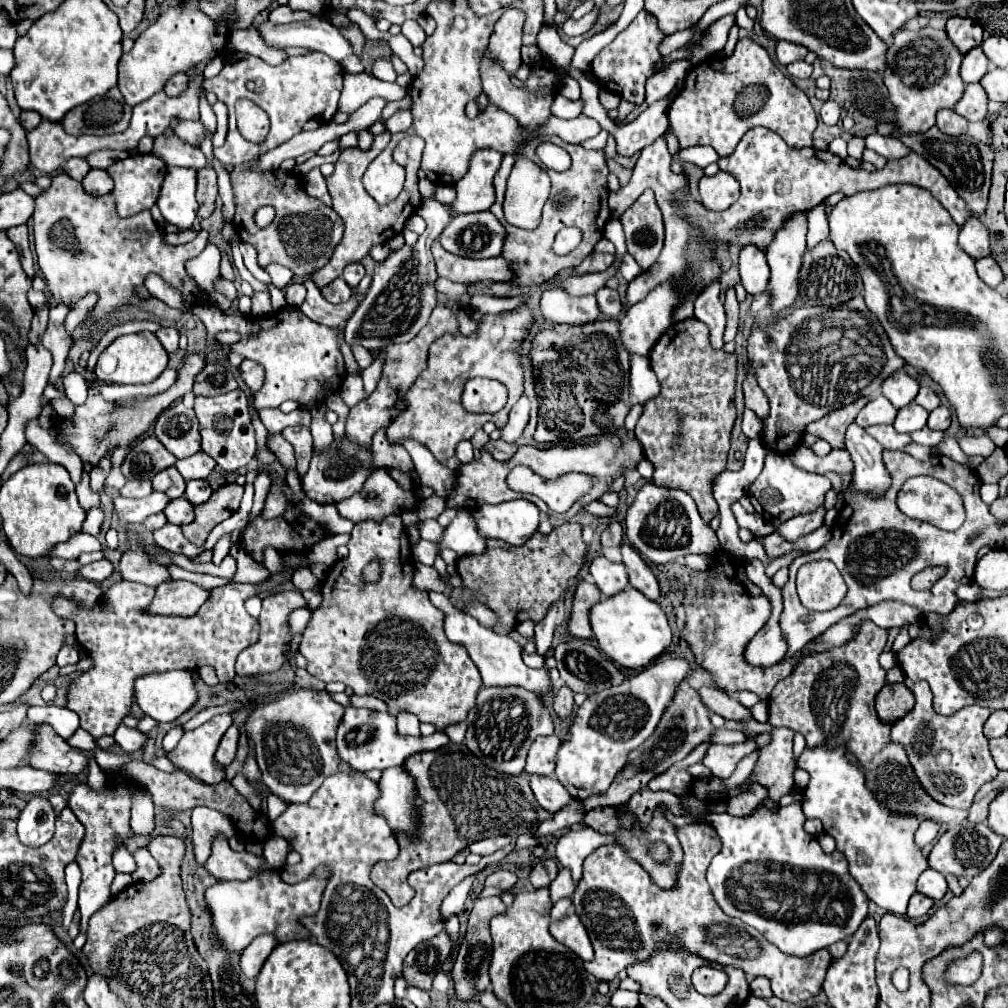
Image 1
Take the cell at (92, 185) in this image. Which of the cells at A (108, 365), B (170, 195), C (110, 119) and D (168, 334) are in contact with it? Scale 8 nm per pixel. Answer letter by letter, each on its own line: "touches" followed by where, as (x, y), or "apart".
A: apart
B: apart
C: apart
D: apart

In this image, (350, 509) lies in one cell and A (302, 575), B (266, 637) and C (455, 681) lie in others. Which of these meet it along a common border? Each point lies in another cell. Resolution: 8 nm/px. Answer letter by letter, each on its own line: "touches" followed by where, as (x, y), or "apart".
A: apart
B: apart
C: touches (379, 521)

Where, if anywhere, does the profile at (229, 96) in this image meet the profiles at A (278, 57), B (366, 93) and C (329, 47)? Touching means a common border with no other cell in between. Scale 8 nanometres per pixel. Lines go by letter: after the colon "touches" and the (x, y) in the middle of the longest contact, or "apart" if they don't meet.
A: touches (273, 64)
B: touches (340, 92)
C: touches (327, 55)

